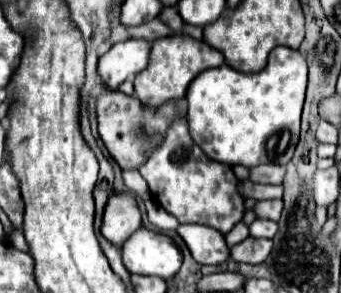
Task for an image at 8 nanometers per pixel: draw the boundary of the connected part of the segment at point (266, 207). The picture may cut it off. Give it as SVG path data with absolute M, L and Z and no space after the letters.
M259 201L255 205L257 217L265 217L271 221L277 221L281 217L281 209L283 209L283 201Z

